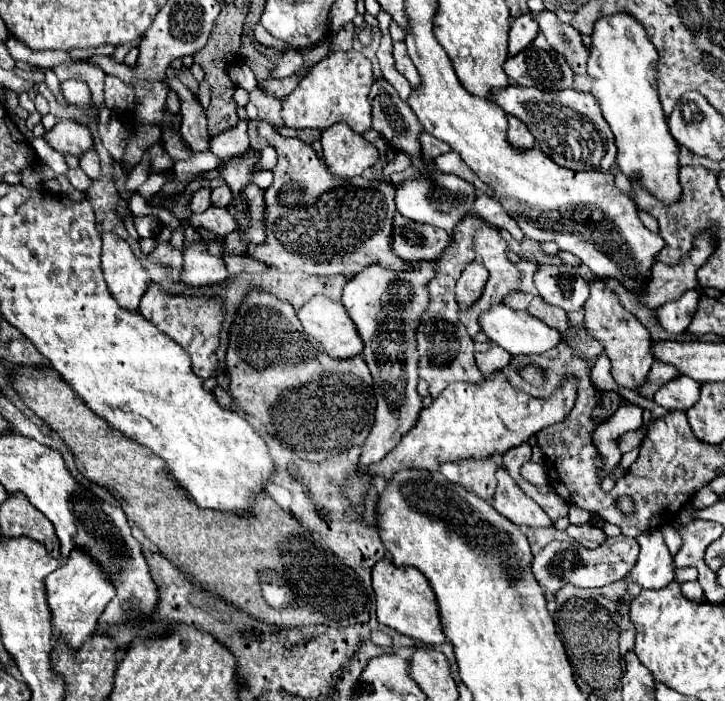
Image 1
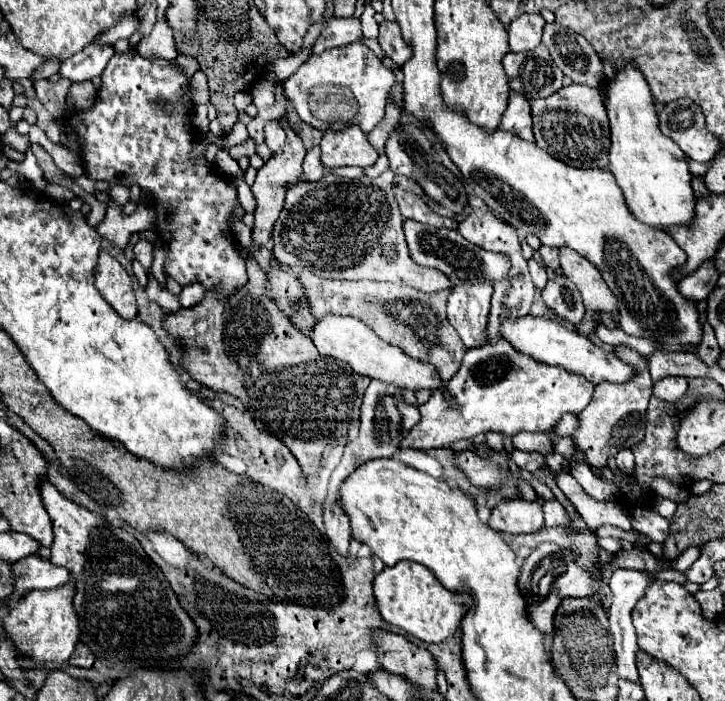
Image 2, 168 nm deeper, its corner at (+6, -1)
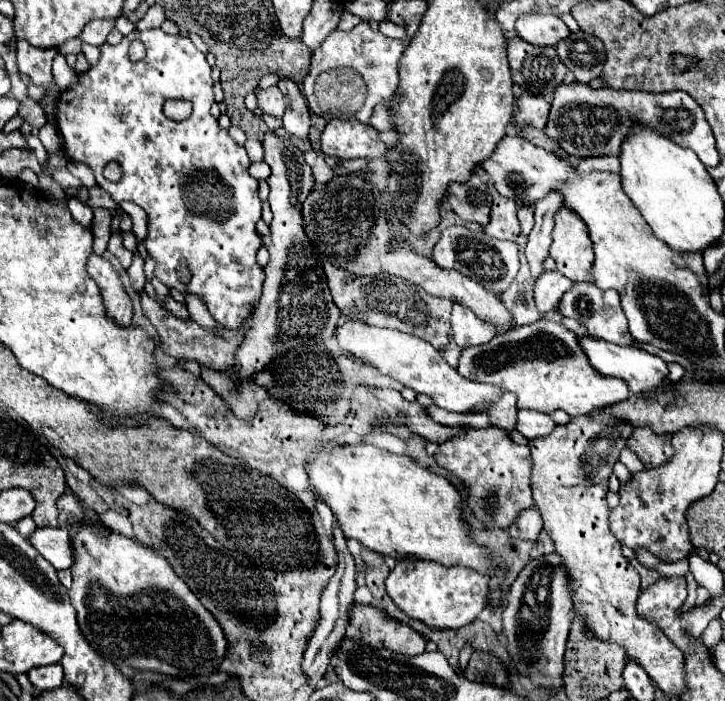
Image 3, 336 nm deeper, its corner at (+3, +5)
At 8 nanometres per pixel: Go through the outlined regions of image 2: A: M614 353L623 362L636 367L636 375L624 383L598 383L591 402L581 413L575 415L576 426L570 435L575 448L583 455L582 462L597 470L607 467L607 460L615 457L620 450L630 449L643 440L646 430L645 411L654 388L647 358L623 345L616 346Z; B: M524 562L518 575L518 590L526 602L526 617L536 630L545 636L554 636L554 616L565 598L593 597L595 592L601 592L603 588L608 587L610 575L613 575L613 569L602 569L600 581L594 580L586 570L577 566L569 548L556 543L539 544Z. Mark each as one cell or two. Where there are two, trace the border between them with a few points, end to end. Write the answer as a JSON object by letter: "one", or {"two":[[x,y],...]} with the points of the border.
{"A":"one","B":"one"}

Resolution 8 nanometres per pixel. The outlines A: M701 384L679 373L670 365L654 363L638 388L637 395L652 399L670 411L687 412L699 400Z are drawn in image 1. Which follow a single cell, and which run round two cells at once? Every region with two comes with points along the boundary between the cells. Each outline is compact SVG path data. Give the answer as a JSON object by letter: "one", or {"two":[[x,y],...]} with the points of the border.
{"A":{"two":[[678,376],[665,382],[654,393],[652,399]]}}

